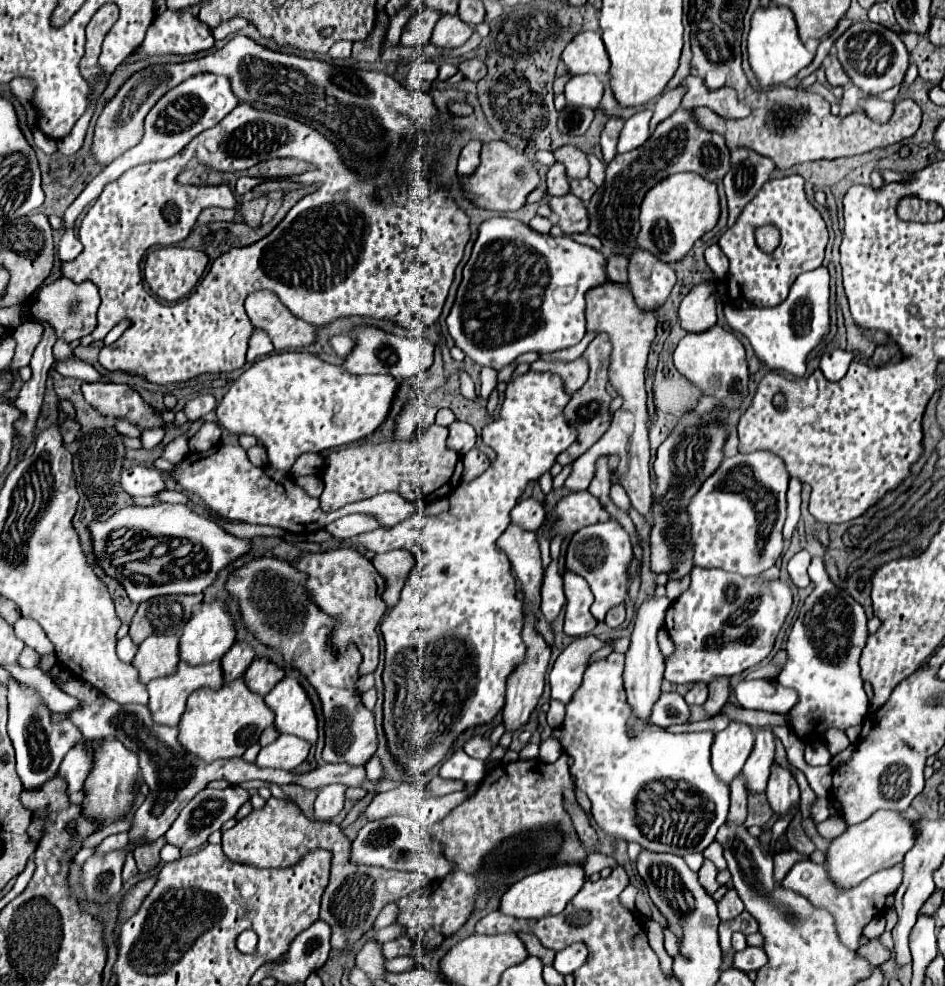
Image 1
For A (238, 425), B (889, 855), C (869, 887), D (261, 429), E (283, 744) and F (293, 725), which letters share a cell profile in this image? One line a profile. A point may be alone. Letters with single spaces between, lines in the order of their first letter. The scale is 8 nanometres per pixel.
A D
B
C
E
F

